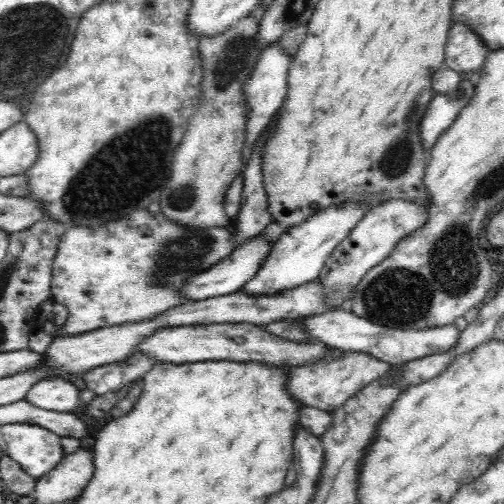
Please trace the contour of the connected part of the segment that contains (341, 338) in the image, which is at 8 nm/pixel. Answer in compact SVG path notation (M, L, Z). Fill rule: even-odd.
M336 309L322 314L306 315L299 319L288 319L288 322L301 322L305 330L310 333L314 341L323 343L327 348L338 348L342 351L368 352L374 358L387 362L391 366L407 363L409 360L419 359L431 354L448 352L454 348L460 336L459 328L453 323L442 327L424 330L396 330L356 316L349 309Z

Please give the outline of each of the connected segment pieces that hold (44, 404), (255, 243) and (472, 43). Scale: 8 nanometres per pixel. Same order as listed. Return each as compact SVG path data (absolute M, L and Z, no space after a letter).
M40 378L25 394L25 399L44 410L54 412L80 413L85 405L78 398L78 387L67 378Z
M264 234L252 236L248 240L244 240L238 248L234 249L228 257L224 258L217 265L208 268L208 271L202 272L198 277L194 277L184 286L184 293L194 300L204 300L214 296L224 296L238 292L241 286L248 284L253 280L254 274L258 274L258 270L268 261L268 256L274 248L274 243L268 241Z
M454 22L445 42L444 66L458 72L462 79L472 78L482 68L489 53L478 35L463 22Z

